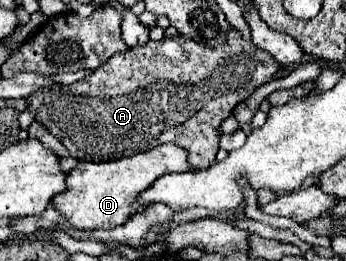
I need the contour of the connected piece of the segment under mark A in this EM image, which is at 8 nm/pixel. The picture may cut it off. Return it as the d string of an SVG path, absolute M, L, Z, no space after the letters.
M236 28L228 32L226 44L220 48L198 48L194 40L178 34L158 42L150 40L144 46L116 54L88 78L74 84L52 84L50 88L40 88L26 98L26 110L32 112L34 120L46 126L48 132L66 146L70 156L80 162L118 160L172 142L188 150L190 162L196 170L204 170L216 162L220 124L232 114L238 102L248 98L258 86L274 80L276 74L278 64L272 62L264 50L256 48L252 42L248 44Z

